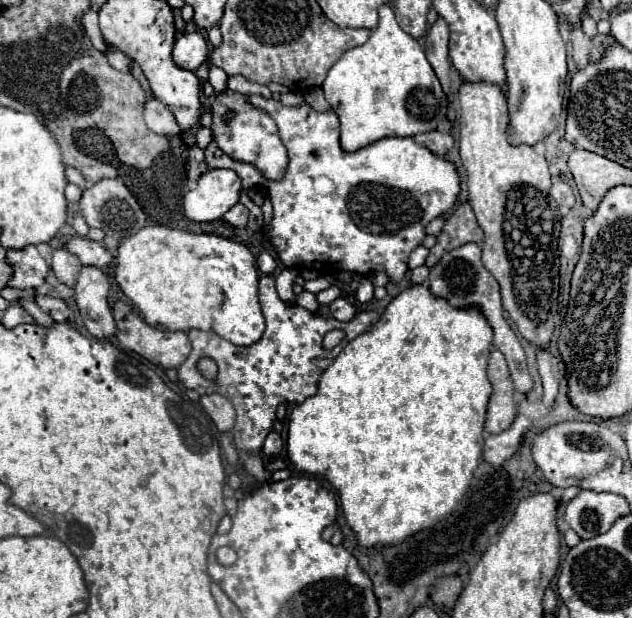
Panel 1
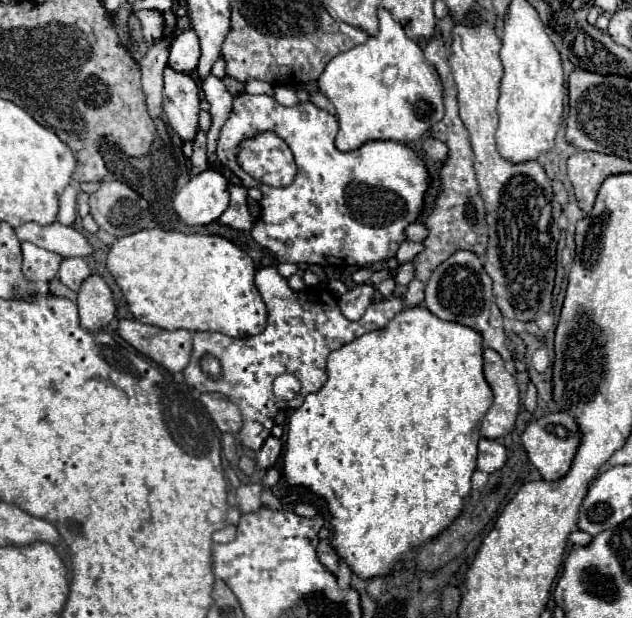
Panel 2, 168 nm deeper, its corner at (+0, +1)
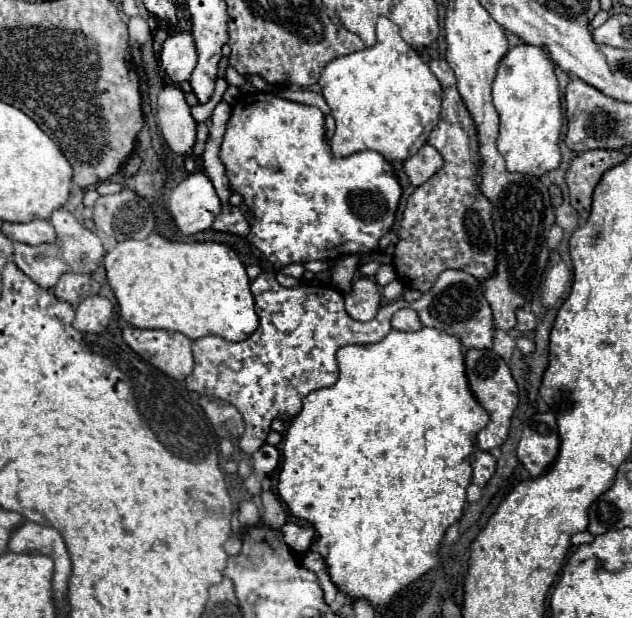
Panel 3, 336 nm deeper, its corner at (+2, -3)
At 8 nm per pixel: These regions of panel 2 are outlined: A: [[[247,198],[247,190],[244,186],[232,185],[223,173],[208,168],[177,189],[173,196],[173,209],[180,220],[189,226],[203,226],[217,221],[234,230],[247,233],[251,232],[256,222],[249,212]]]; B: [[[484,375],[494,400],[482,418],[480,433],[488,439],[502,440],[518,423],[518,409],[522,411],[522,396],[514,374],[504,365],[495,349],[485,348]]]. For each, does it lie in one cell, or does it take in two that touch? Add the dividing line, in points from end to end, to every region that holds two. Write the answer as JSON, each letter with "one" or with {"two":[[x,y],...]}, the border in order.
{"A":{"two":[[230,183],[228,185],[229,200],[227,207],[217,220]]},"B":"one"}

